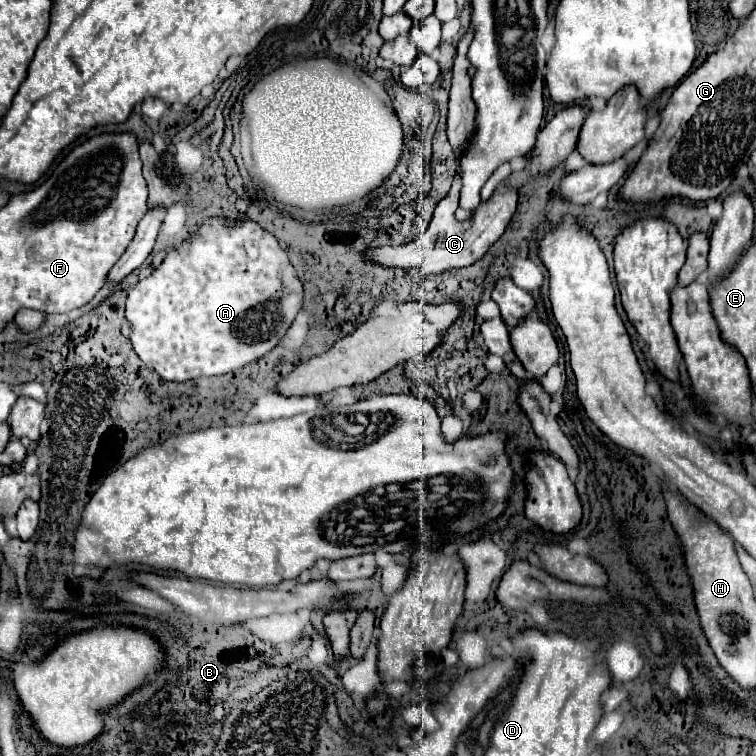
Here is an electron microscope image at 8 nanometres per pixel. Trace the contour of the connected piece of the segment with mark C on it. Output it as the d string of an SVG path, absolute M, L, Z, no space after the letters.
M458 168L448 196L444 200L440 200L440 204L434 210L434 218L432 218L428 230L418 240L414 240L410 244L402 244L402 246L382 246L376 250L366 250L366 258L370 258L372 262L378 262L378 264L384 264L384 266L400 266L400 268L416 268L424 262L426 268L430 266L430 272L444 272L450 268L470 266L476 260L480 260L486 254L486 250L506 230L512 214L516 212L518 194L508 184L498 184L494 194L490 196L490 200L480 202L480 206L474 210L474 216L470 220L460 222L454 216L456 208L458 208L458 200L460 200L460 188L462 188L460 174L462 172Z

